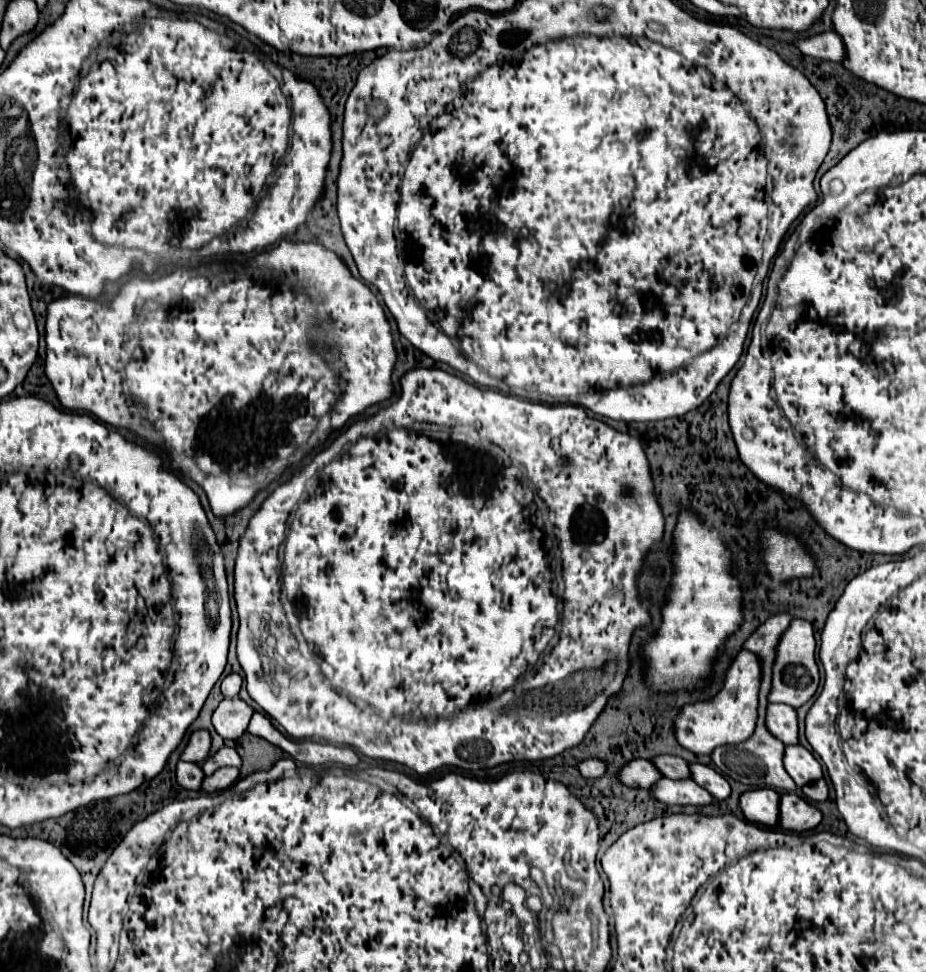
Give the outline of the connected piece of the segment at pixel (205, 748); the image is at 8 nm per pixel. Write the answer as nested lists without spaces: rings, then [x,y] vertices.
[[[195,731],[181,755],[183,761],[189,763],[201,763],[209,757],[209,747],[211,747],[211,735],[207,731]]]

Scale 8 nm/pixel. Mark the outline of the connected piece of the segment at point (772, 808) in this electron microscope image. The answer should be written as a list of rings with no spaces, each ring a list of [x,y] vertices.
[[[753,789],[739,797],[741,811],[747,821],[757,825],[777,825],[779,817],[779,793],[775,789]]]

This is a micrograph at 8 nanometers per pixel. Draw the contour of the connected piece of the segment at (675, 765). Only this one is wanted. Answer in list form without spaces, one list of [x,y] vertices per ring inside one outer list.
[[[659,755],[659,757],[653,759],[653,765],[667,779],[685,779],[685,777],[689,777],[689,763],[681,757]]]

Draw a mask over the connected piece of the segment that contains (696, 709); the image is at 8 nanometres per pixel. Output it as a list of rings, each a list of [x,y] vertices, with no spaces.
[[[739,651],[731,661],[721,691],[713,699],[699,699],[683,705],[673,721],[675,737],[681,747],[695,755],[711,755],[715,747],[727,743],[741,743],[749,739],[757,721],[757,683],[761,681],[761,663],[749,651]]]

